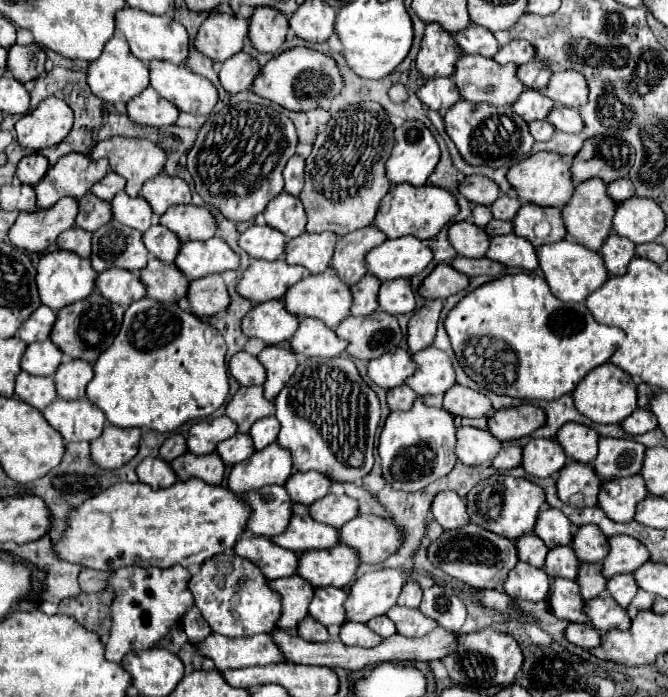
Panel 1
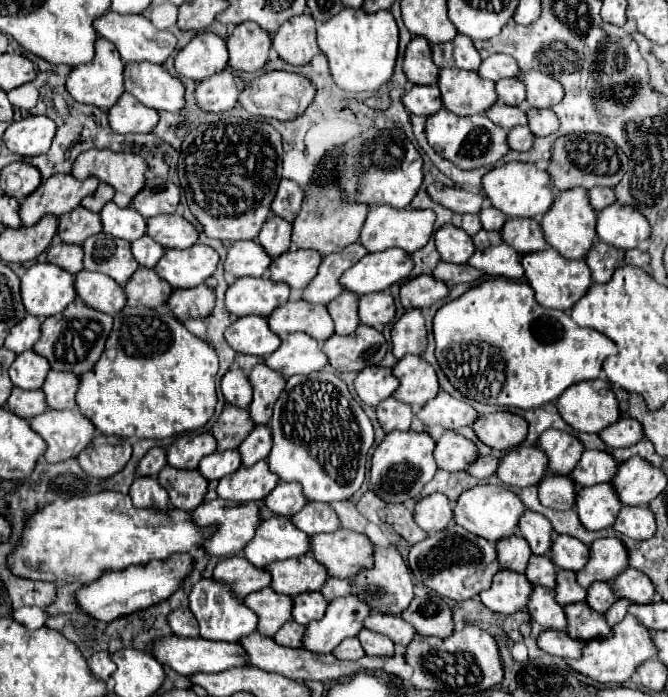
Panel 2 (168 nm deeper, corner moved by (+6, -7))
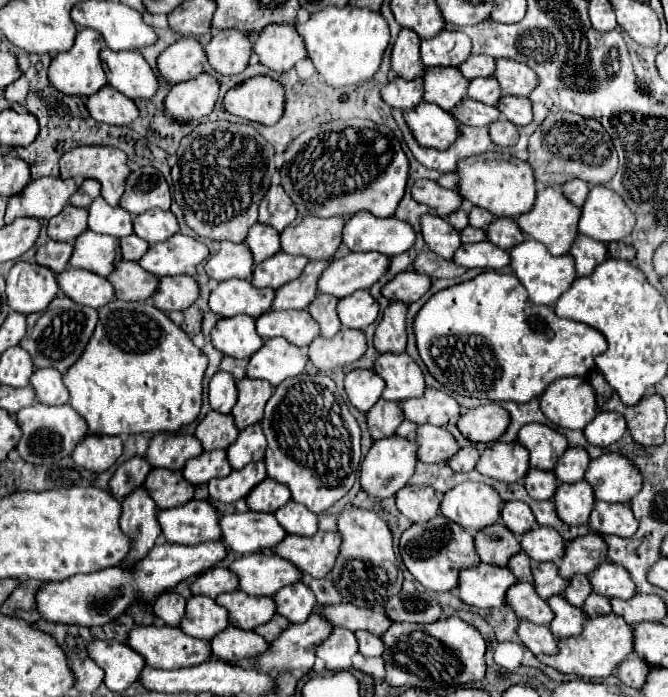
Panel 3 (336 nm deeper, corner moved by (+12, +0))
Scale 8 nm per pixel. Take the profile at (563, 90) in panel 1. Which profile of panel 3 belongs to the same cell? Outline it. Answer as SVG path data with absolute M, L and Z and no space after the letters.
M498 58L496 70L492 76L498 80L502 94L528 96L532 92L532 88L536 86L536 74L532 72L532 68L516 62L516 60Z

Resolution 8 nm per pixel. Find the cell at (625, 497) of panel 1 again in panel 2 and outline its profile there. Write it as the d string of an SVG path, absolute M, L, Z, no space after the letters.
M610 483L582 487L578 489L578 497L580 505L576 503L576 513L586 529L598 531L614 525L614 519L622 509L622 501Z

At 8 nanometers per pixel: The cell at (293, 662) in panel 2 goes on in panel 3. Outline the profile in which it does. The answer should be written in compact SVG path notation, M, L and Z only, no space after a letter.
M228 626L216 638L210 640L212 654L222 660L240 660L244 656L258 656L268 648L268 642L262 636L256 636L252 630L240 630L236 626Z

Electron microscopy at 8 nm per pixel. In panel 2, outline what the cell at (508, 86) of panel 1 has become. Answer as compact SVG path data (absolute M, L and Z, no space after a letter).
M442 69L438 87L444 107L456 115L486 113L498 99L494 81L478 77L476 71Z

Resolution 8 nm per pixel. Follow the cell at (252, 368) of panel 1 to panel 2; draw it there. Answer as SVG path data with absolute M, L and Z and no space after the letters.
M232 367L220 383L222 395L226 397L228 403L240 405L240 407L248 407L252 401L252 385L248 375L240 369L240 367Z

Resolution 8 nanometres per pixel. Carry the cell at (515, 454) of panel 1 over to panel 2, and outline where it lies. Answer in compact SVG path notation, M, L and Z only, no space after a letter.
M492 455L490 457L478 457L478 461L472 463L472 467L468 471L470 471L470 475L474 475L478 479L486 479L486 477L496 473L498 463L500 463L500 459L492 457Z

